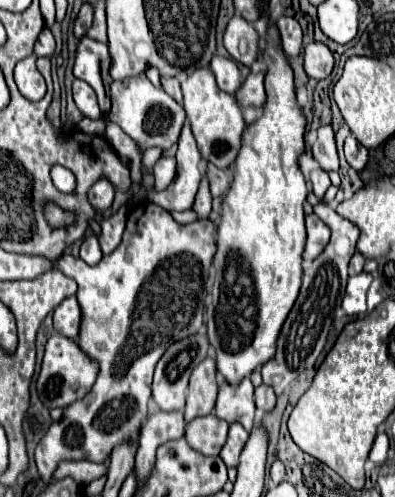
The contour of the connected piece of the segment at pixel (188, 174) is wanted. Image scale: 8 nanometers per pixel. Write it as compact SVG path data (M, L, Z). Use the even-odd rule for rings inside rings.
M188 123L182 129L176 159L178 159L178 173L176 173L176 179L170 183L170 187L164 191L156 191L154 187L146 189L146 199L150 203L164 207L166 211L192 209L200 179L202 179L202 171L200 171L202 155L196 147L196 141Z

